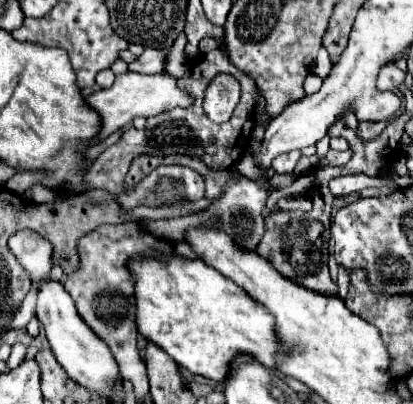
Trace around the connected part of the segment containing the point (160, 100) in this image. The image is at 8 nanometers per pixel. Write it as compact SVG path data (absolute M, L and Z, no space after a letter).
M162 71L156 75L142 75L142 73L118 75L116 83L110 89L102 89L102 91L90 95L86 101L102 117L102 131L100 131L98 139L106 139L110 133L132 123L134 117L150 117L150 115L160 115L164 111L170 111L174 107L190 107L194 103L194 97L188 91L178 87L176 77Z

